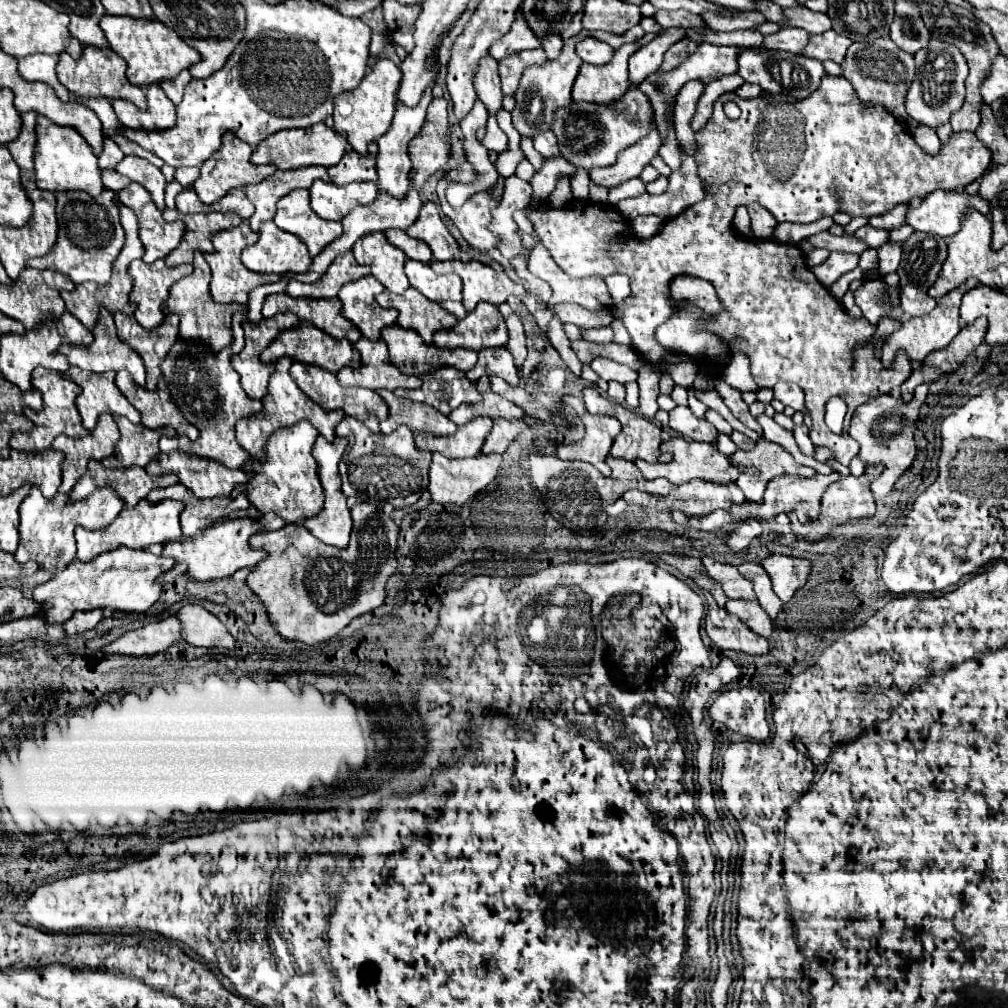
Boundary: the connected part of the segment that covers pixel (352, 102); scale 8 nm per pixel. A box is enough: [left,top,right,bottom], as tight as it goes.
[333,60,401,156]

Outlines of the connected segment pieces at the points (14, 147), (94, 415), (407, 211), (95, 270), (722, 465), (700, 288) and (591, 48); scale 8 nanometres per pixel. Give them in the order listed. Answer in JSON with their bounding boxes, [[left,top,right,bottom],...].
[[7,112,37,178],[67,366,141,430],[307,184,423,282],[27,190,125,284],[635,438,737,484],[671,276,721,314],[575,38,613,64]]

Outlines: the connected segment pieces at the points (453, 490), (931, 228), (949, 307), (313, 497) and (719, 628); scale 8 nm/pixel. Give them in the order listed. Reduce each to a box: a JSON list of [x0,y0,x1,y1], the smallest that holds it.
[[429,452,501,504],[905,190,991,236],[881,278,979,366],[245,422,323,522],[705,594,769,654]]

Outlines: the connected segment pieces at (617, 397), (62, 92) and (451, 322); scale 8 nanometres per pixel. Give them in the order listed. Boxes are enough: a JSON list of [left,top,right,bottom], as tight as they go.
[[607,382,625,404],[19,54,69,102],[377,288,457,342]]

